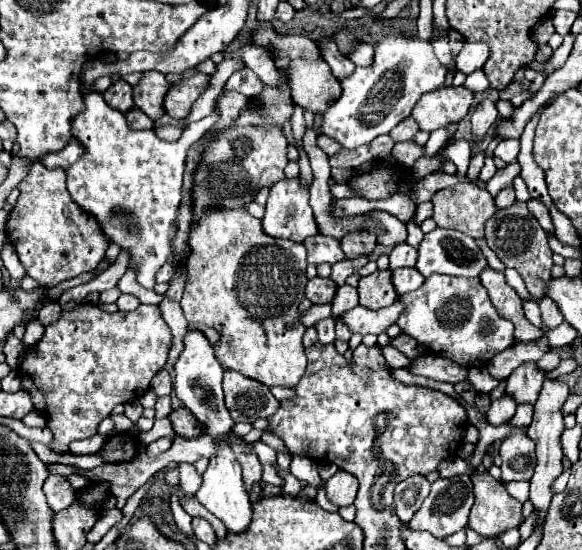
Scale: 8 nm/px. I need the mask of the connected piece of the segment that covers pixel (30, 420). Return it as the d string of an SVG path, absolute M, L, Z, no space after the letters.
M32 411L22 419L22 422L29 427L43 428L46 426L47 420L46 417L44 417L44 414Z

